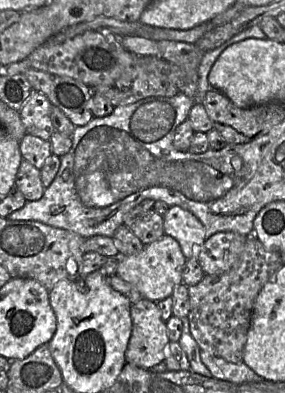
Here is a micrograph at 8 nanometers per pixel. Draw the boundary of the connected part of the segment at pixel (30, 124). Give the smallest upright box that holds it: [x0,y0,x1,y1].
[19,89,55,140]

